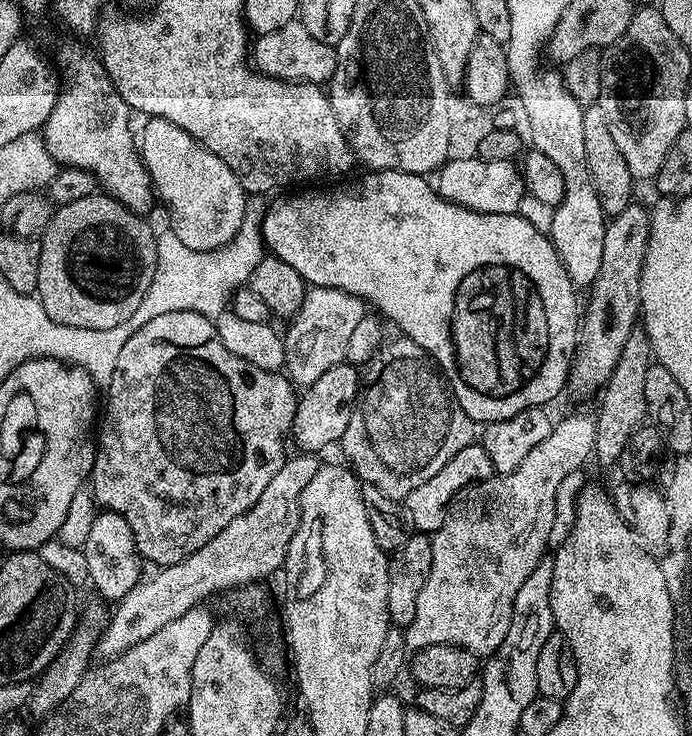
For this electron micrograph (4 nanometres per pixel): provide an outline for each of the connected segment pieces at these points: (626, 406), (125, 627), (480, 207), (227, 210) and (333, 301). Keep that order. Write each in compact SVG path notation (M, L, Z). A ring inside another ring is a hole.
M640 330L632 332L626 346L622 346L622 354L618 354L618 362L598 396L600 409L595 409L594 412L596 417L595 463L615 465L630 438L645 423L648 415L645 392L646 370L653 363L654 357L652 347L648 344L648 337Z
M295 454L289 455L285 459L284 465L278 470L278 474L274 474L274 478L270 478L270 483L266 486L266 490L262 490L262 494L258 498L258 502L254 502L254 506L250 506L250 510L246 510L242 514L238 514L238 518L234 518L234 522L230 522L230 526L226 526L226 530L222 530L214 538L210 538L210 542L206 542L206 546L202 546L202 550L198 550L194 554L190 554L190 558L186 558L177 564L163 565L152 577L141 579L140 583L134 586L134 590L130 590L130 594L126 594L115 605L116 608L107 617L104 633L100 636L100 641L96 644L96 656L101 661L113 660L118 654L122 654L126 650L130 650L130 646L138 646L138 642L146 642L146 638L150 638L150 634L162 630L162 626L166 626L170 622L174 622L174 618L182 618L182 614L186 614L186 610L203 605L210 596L216 595L218 592L226 592L230 588L239 590L245 586L251 585L253 582L264 582L267 576L272 576L281 571L284 566L284 560L288 556L290 550L290 538L294 538L294 534L298 530L298 522L300 521L300 495L306 486L306 482L310 482L310 478L314 478L314 474L322 467L321 461L312 454Z
M469 154L445 160L438 170L440 184L438 191L442 198L486 214L510 214L521 211L520 203L526 200L524 180L519 167L510 160L484 160L481 156Z
M149 116L143 122L144 129L138 132L138 151L152 179L155 195L168 211L168 220L172 223L169 224L171 232L178 238L178 242L182 242L182 246L190 246L190 250L209 252L226 246L238 234L244 221L244 211L250 203L234 170L230 170L230 166L226 166L218 154L206 150L204 144L186 134L182 126L174 126L174 122L166 122L166 118L157 116Z
M309 287L296 315L291 317L288 332L284 337L284 368L297 385L307 386L318 382L330 366L345 363L346 346L358 322L366 314L365 301L349 292L333 288ZM300 383L300 384L299 384Z

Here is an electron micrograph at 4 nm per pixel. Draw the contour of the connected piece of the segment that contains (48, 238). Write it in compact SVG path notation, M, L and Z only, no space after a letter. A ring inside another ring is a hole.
M97 194L79 202L59 205L53 211L48 228L39 237L38 286L35 295L42 302L46 314L62 326L82 326L86 330L110 330L118 322L126 322L146 298L150 282L156 273L157 233L145 217L132 212L113 196Z

